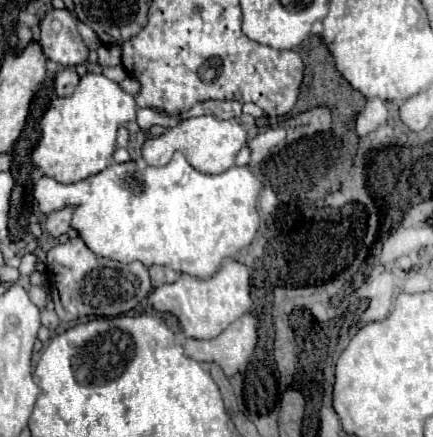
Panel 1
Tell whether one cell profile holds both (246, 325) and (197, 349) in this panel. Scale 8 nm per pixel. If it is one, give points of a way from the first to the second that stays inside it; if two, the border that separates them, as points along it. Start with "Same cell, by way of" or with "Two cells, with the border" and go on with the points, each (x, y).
Same cell, by way of (246, 327)

